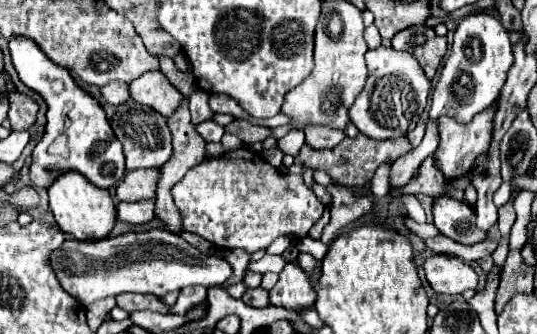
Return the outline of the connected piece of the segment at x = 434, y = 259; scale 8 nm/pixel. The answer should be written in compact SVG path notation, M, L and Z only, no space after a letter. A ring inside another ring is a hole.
M432 254L424 262L426 278L434 292L458 296L464 290L476 290L478 274L464 260L444 254Z

